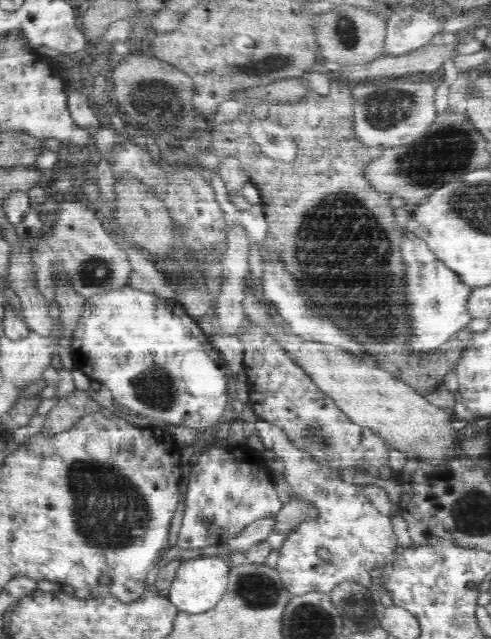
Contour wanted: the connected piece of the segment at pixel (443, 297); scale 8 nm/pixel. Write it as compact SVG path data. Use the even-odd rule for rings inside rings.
M409 232L403 236L400 246L401 260L406 267L404 282L407 310L413 328L409 346L416 354L436 352L443 342L469 324L471 317L467 301L473 288L463 284L459 275L441 262L422 238Z

